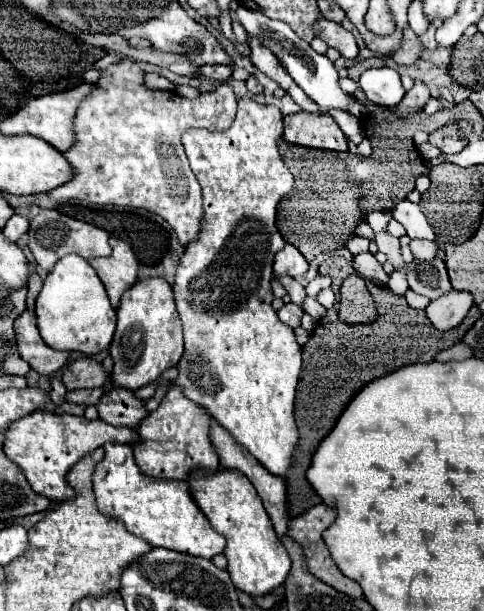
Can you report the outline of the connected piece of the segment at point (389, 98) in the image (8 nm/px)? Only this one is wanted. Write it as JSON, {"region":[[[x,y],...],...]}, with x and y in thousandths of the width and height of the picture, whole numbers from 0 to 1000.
{"region":[[[764,111],[740,131],[744,147],[756,154],[760,167],[781,173],[818,173],[835,160],[835,144],[826,137],[826,121],[806,111]]]}

